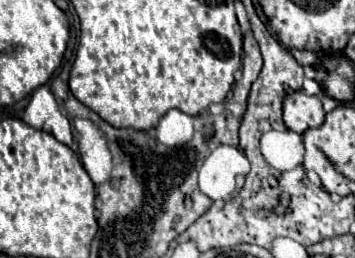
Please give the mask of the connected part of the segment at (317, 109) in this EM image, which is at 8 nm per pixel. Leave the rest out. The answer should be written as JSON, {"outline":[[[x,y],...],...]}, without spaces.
{"outline":[[[294,91],[284,99],[284,123],[296,133],[320,127],[324,123],[324,109],[318,97],[310,97],[302,91]]]}

